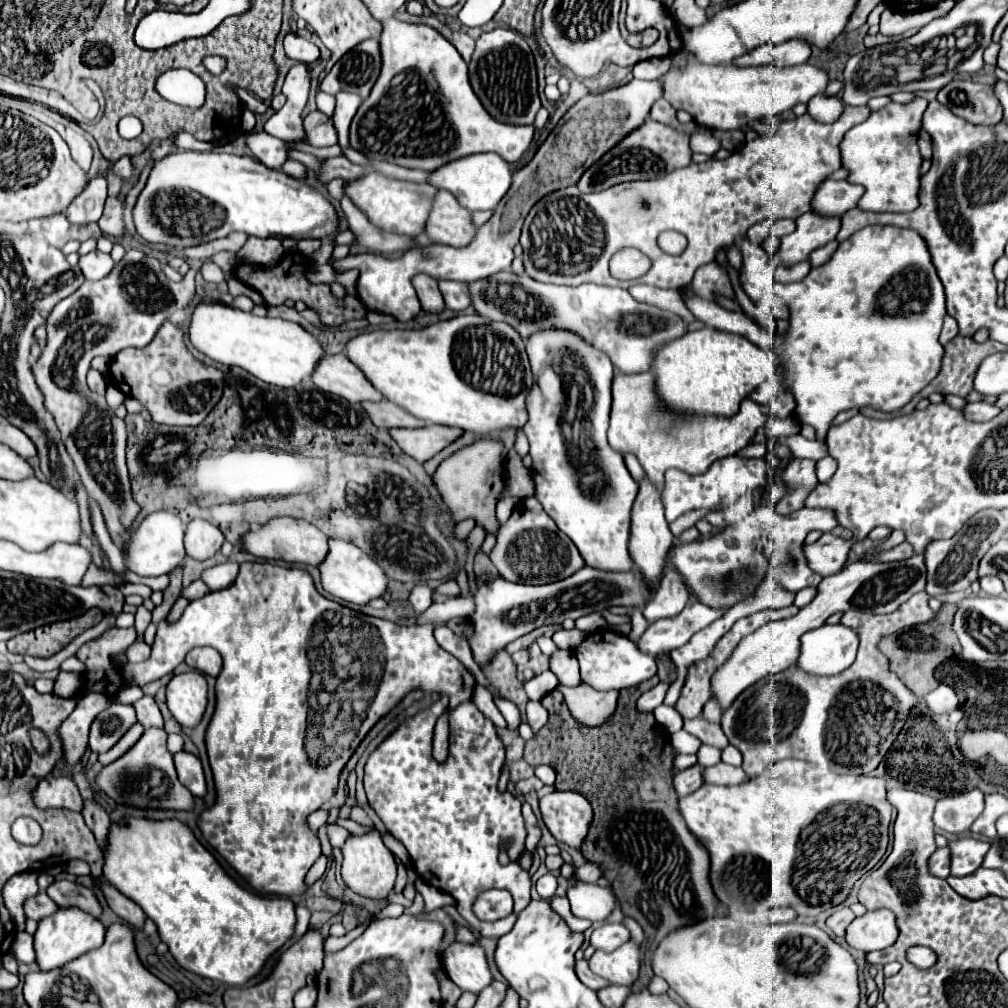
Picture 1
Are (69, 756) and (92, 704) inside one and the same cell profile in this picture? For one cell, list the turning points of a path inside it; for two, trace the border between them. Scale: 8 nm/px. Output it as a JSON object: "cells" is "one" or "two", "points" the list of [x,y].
{"cells":"one","points":[[83,732]]}

